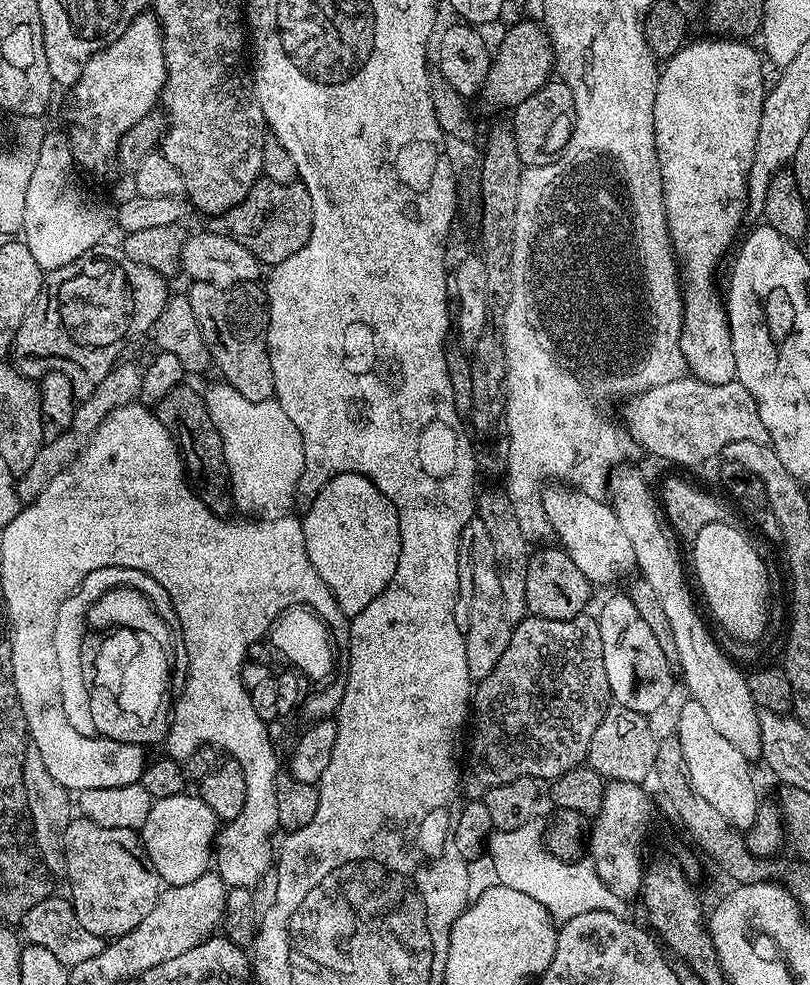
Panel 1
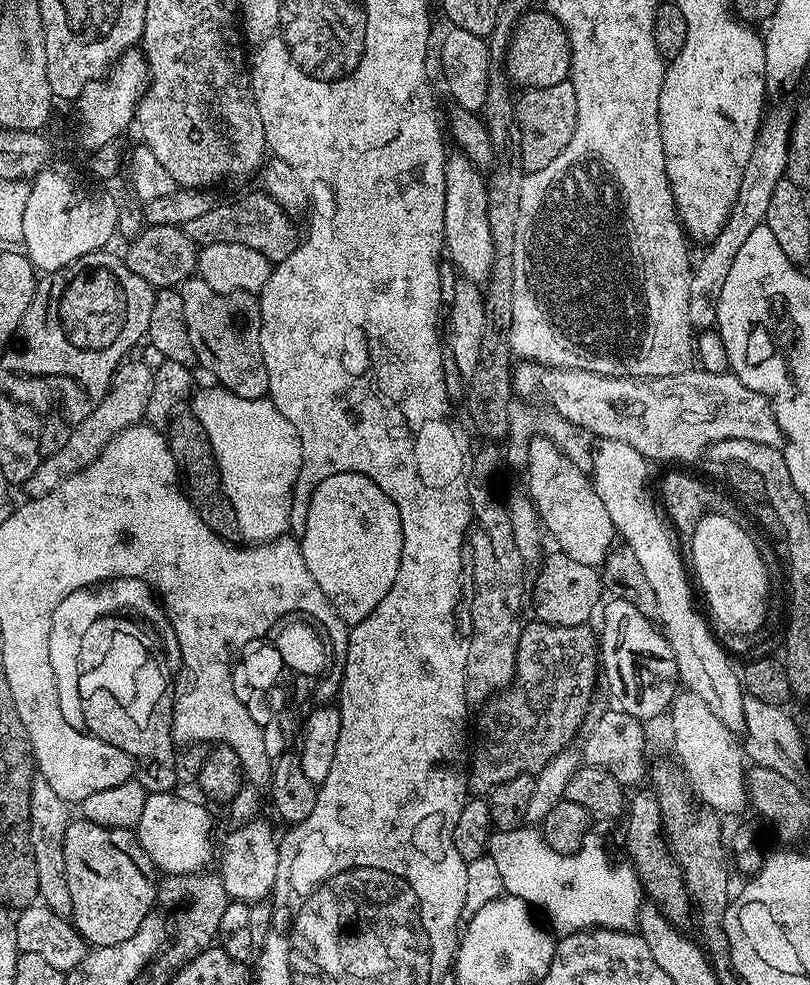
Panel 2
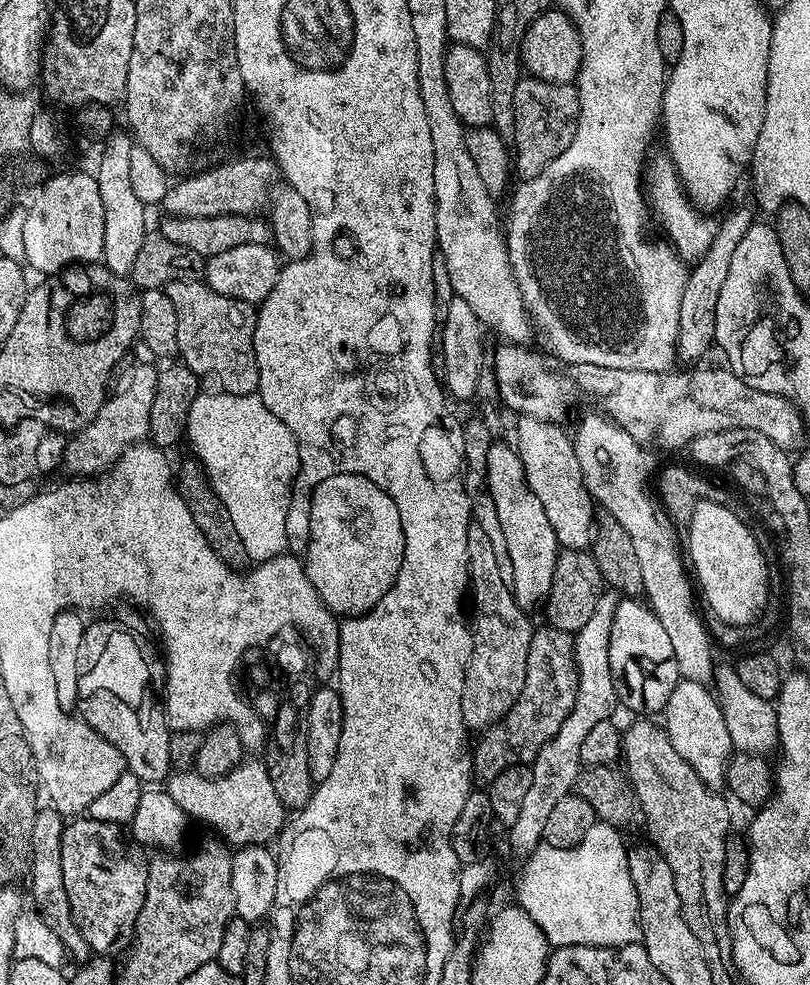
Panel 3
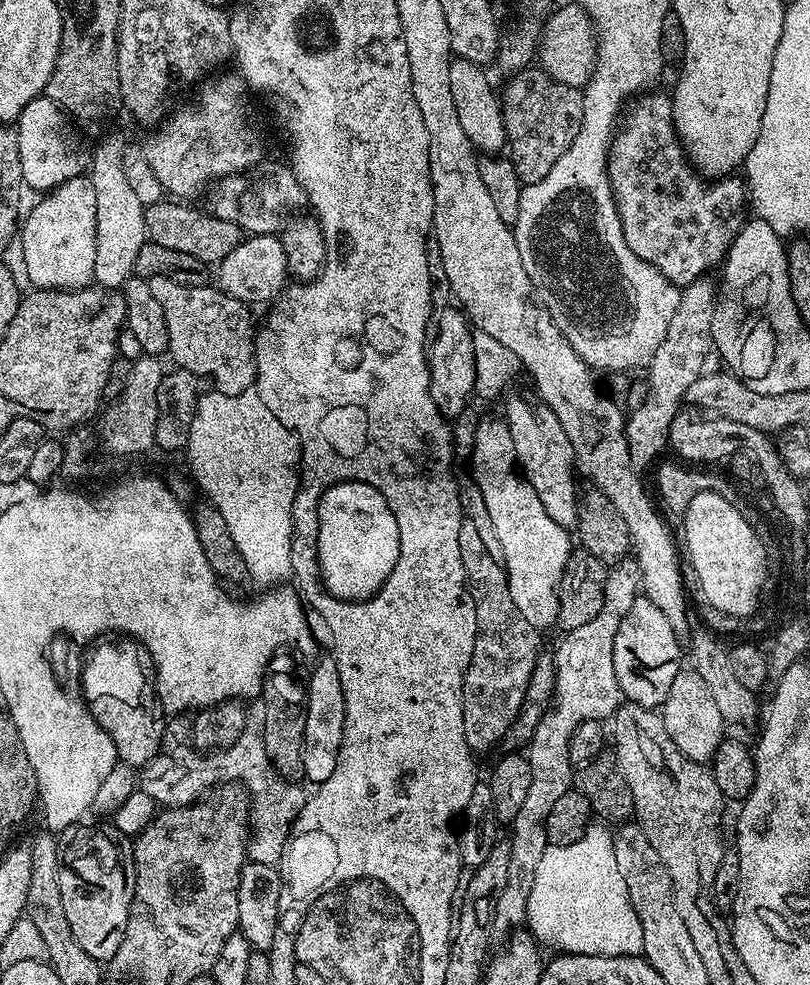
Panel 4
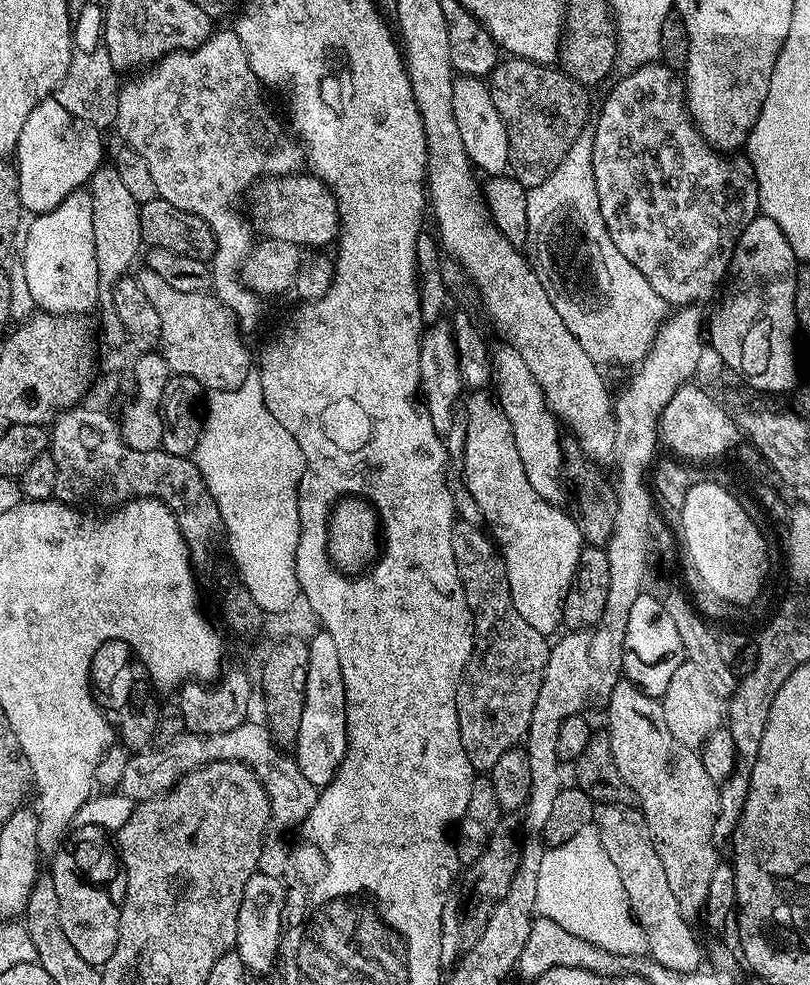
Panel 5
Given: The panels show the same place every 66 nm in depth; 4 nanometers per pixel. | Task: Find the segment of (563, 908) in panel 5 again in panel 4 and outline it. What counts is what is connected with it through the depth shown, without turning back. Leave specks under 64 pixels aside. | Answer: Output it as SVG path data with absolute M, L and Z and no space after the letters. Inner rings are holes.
M593 822L588 825L586 834L578 842L566 846L549 844L542 854L538 870L531 887L526 928L541 945L560 943L565 953L594 954L595 956L638 956L644 951L642 942L642 922L632 909L632 903L618 871L618 861L614 858L612 832L605 825Z

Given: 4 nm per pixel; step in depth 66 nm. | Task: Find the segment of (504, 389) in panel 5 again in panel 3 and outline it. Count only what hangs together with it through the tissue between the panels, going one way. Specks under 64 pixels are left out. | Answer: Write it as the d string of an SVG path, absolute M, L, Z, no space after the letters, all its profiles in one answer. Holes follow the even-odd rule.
M520 416L517 421L514 439L516 453L524 463L530 490L534 490L538 502L542 502L542 510L546 510L546 518L550 518L550 526L554 526L561 549L587 549L596 527L596 512L592 495L584 485L582 466L578 466L572 436L564 433L559 423L550 420Z

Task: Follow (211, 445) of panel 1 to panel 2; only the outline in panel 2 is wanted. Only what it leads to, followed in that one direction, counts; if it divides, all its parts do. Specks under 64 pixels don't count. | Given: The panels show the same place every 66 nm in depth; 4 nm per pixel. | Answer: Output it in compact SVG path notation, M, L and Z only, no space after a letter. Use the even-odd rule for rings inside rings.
M188 410L173 415L172 422L166 429L166 435L172 446L183 487L187 489L188 500L196 507L196 513L200 515L202 522L206 522L206 526L210 526L210 530L214 530L214 534L218 534L223 540L239 541L241 535L238 530L238 518L234 515L234 506L230 506L224 489L220 486L220 471L210 442L206 438L206 430L202 430L198 418Z

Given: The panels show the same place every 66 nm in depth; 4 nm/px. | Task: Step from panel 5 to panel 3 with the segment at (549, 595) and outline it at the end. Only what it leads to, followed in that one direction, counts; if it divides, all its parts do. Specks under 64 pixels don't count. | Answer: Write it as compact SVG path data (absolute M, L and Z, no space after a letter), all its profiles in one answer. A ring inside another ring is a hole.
M493 442L486 454L486 482L490 490L490 498L494 502L494 510L498 510L498 522L502 525L502 534L506 534L506 552L510 554L510 566L514 566L514 578L510 585L512 596L518 606L532 610L536 603L543 601L554 582L554 566L560 557L561 546L554 534L554 526L550 526L550 518L546 518L546 510L542 510L542 502L534 495L534 490L526 482L526 470L522 458L516 453L511 443Z

